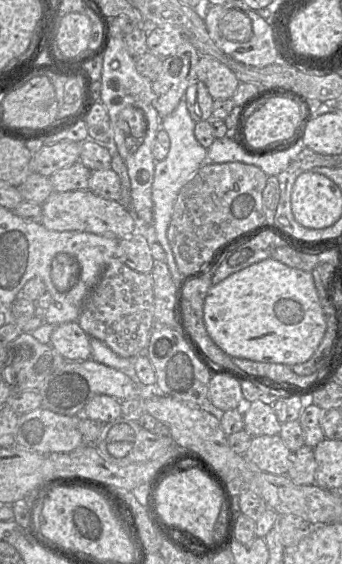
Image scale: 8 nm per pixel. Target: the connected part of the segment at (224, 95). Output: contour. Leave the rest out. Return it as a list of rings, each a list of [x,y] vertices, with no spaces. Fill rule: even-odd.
[[[200,56],[196,77],[205,84],[214,100],[231,99],[240,84],[226,65],[211,56]]]

